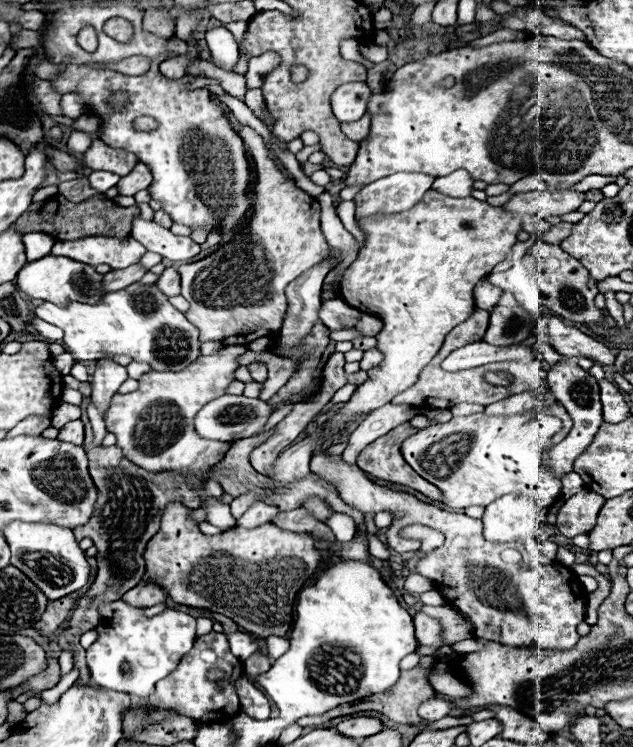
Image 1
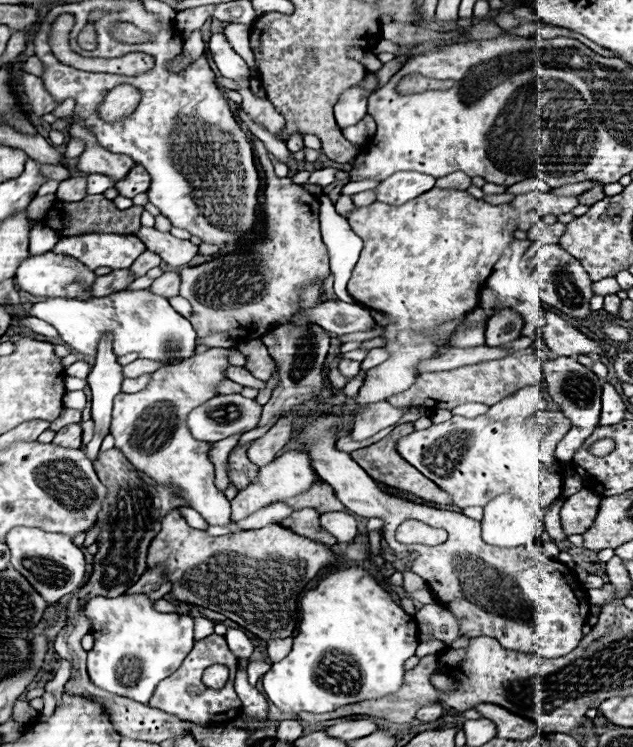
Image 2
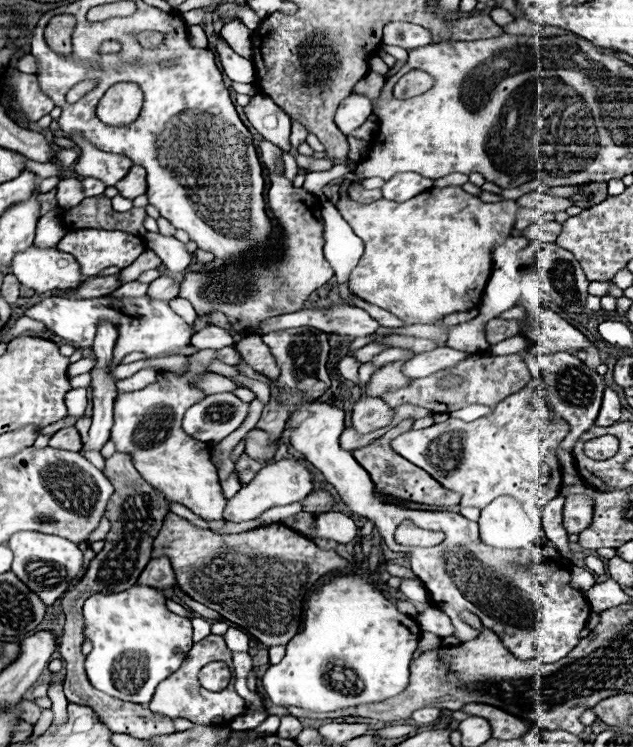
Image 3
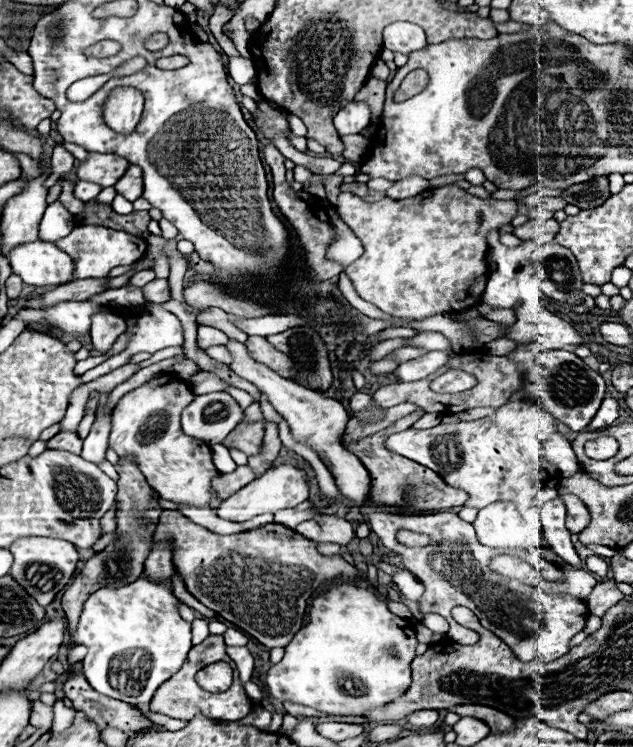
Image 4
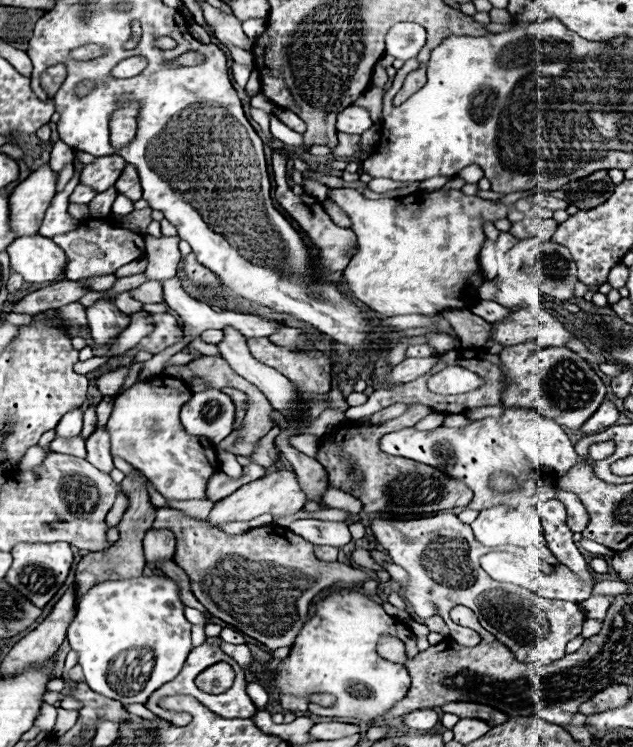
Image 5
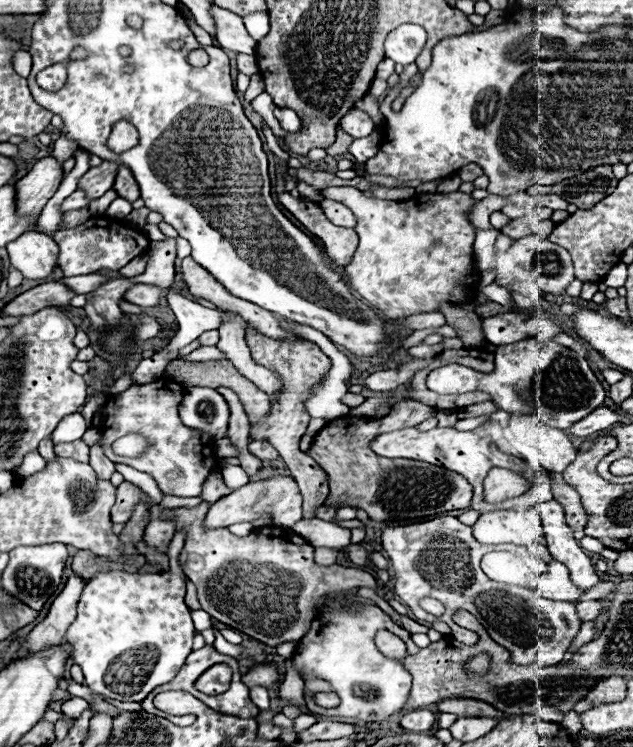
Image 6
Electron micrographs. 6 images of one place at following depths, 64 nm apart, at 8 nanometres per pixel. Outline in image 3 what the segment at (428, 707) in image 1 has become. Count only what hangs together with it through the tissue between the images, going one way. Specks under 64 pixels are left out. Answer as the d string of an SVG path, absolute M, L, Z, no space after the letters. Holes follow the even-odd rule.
M422 708L422 710L416 710L412 714L412 720L418 724L418 726L426 726L426 724L432 724L440 718L440 710L438 708Z

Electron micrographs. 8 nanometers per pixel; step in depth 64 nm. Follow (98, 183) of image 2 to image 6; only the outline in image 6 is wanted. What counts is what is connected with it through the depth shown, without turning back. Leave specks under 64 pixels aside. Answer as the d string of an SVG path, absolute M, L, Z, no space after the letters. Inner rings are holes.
M76 190L74 194L70 194L64 202L62 202L62 206L60 206L60 210L62 212L70 212L70 210L80 210L80 208L86 208L86 204L88 204L88 198L84 196L84 192L80 192L80 190Z

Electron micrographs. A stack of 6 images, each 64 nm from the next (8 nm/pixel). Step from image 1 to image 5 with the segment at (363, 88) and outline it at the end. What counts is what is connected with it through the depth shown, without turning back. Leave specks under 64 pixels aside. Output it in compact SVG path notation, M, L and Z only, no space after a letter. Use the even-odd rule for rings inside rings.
M348 106L344 112L340 112L338 122L336 122L338 132L346 132L346 134L364 134L368 128L372 128L372 120L368 110L360 108L360 106Z

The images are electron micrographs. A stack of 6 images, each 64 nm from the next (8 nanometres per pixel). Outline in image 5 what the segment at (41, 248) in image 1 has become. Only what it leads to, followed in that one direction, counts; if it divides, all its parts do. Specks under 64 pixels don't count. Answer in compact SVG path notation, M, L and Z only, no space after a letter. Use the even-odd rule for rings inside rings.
M76 158L76 160L74 160L74 176L72 176L70 182L64 186L64 190L58 192L58 194L52 198L52 202L50 202L46 214L44 214L44 220L42 220L42 224L40 224L40 232L38 232L38 234L52 238L52 236L56 236L56 234L60 234L60 232L70 232L72 228L78 226L78 222L68 216L66 208L68 208L68 196L70 196L70 194L74 192L74 188L78 186L78 178L80 178L82 168L84 168L84 164Z

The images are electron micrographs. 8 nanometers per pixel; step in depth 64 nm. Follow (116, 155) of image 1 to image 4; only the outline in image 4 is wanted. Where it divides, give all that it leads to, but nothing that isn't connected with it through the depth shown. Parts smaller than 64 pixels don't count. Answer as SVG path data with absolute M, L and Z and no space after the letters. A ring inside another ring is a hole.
M96 152L88 154L88 160L80 162L76 174L84 182L94 182L100 188L114 186L128 168L128 160L120 156L100 156Z

